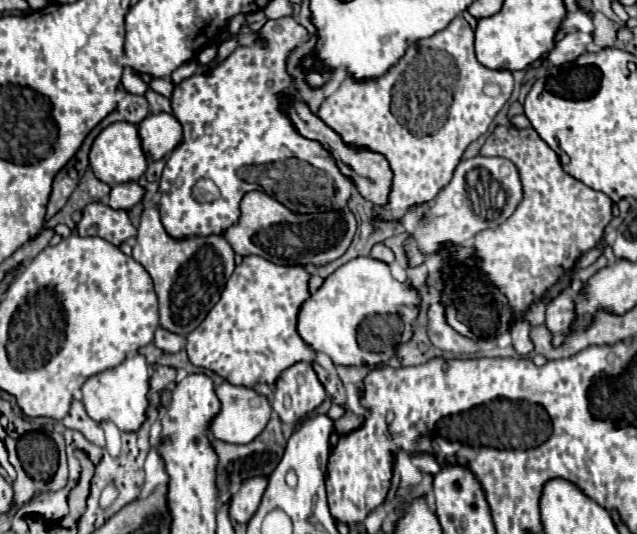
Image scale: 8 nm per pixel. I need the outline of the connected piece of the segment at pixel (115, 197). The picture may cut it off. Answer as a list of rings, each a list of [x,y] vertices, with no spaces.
[[[120,183],[110,189],[108,205],[112,209],[130,209],[144,197],[144,189],[138,183]]]

